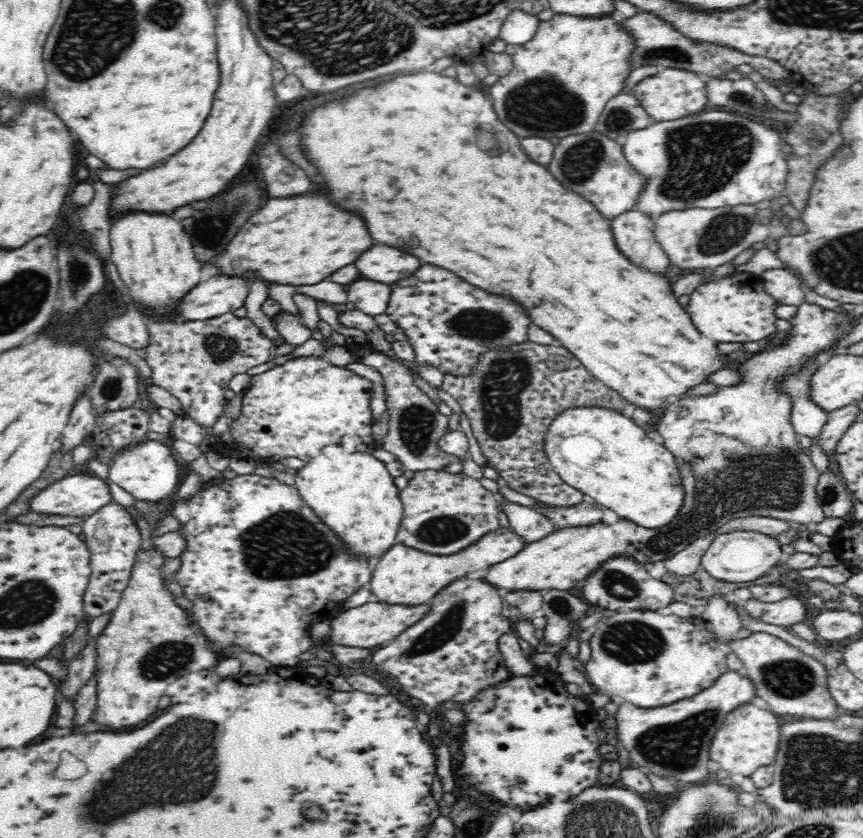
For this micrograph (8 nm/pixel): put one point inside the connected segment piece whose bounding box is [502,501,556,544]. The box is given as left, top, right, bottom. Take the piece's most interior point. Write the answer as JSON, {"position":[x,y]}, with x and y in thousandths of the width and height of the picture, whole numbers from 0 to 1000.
{"position":[616,625]}

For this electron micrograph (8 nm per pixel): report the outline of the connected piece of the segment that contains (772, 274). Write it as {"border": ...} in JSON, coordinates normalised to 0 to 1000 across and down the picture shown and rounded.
{"border":[[[913,321],[888,322],[882,327],[882,331],[888,348],[899,354],[904,363],[925,365],[932,359],[929,337],[918,323]]]}

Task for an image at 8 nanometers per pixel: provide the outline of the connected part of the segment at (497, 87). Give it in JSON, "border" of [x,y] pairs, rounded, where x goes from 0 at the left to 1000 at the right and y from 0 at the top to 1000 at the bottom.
{"border":[[[711,12],[709,16],[698,16],[691,19],[672,19],[665,16],[642,16],[640,21],[626,26],[626,33],[621,38],[621,43],[610,50],[610,53],[599,54],[598,62],[593,64],[594,81],[585,92],[579,92],[570,103],[568,103],[567,111],[570,115],[570,124],[577,141],[584,146],[593,158],[598,158],[600,162],[626,162],[628,165],[638,166],[654,162],[672,160],[672,158],[684,158],[688,155],[693,140],[702,126],[702,123],[715,112],[721,111],[725,105],[725,95],[732,86],[732,67],[737,60],[737,44],[732,42],[730,35],[725,35],[723,30],[723,20]]]}

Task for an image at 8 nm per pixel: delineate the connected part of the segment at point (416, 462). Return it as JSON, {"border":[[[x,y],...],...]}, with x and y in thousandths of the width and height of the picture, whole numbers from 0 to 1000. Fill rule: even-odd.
{"border":[[[429,407],[404,411],[403,415],[410,424],[410,432],[417,432],[443,447],[447,484],[452,490],[450,516],[441,531],[452,539],[467,560],[477,563],[505,561],[521,566],[535,566],[535,547],[526,541],[517,539],[510,533],[511,523],[519,516],[519,498],[511,494],[508,484],[480,457],[482,433],[466,431],[461,427],[450,427],[441,420],[433,418]]]}

